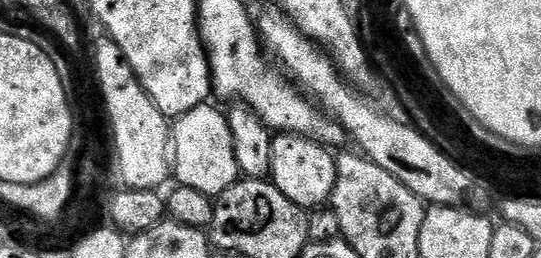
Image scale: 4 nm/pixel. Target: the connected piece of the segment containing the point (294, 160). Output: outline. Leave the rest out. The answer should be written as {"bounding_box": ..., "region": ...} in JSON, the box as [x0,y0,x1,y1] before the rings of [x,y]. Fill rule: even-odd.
{"bounding_box":[270,133,338,211],"region":[[[276,133],[270,147],[270,180],[290,203],[311,211],[327,206],[332,199],[334,183],[338,179],[333,150],[319,141],[297,133]]]}

